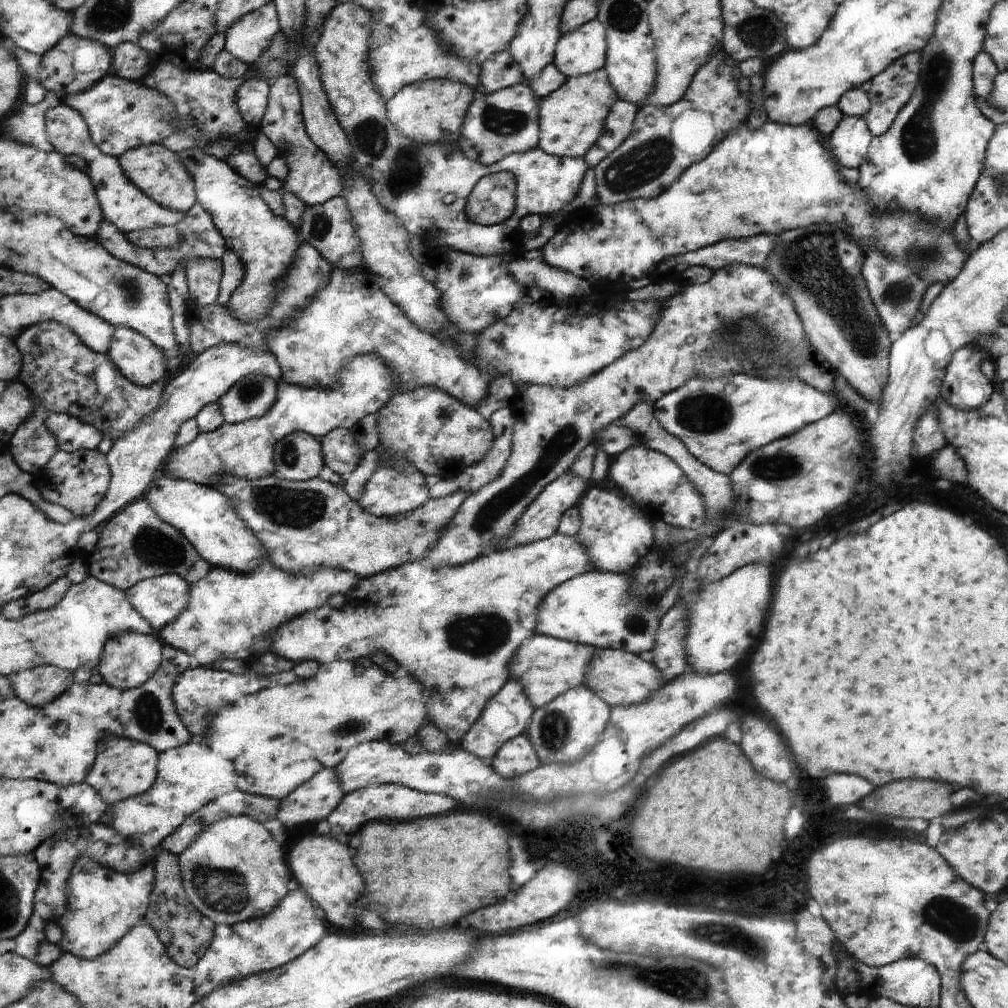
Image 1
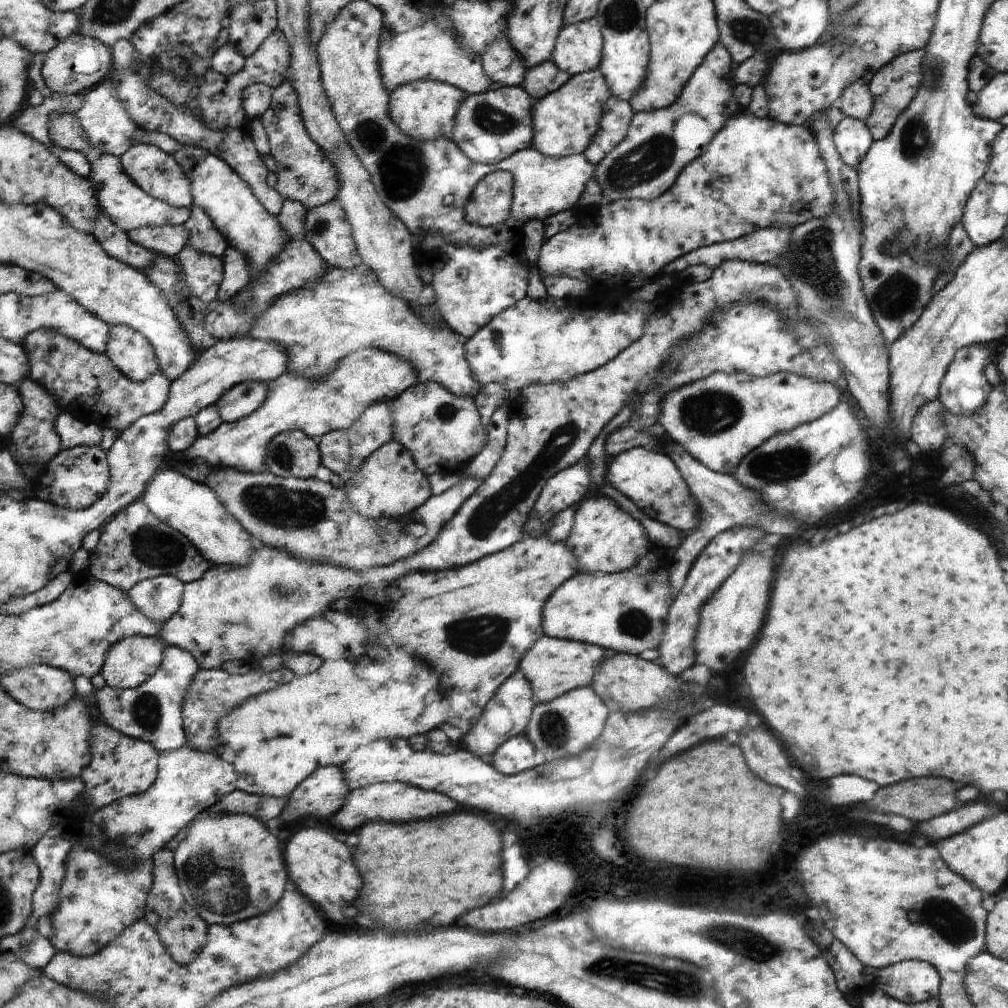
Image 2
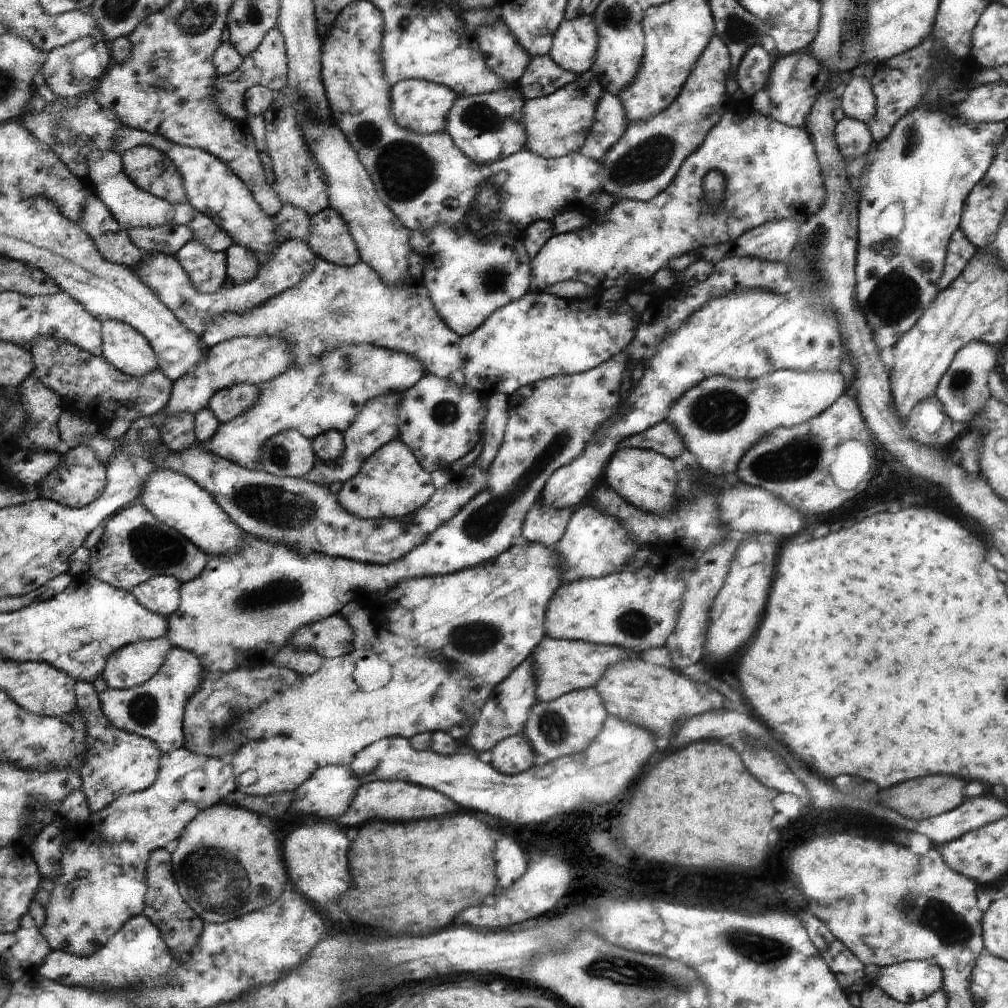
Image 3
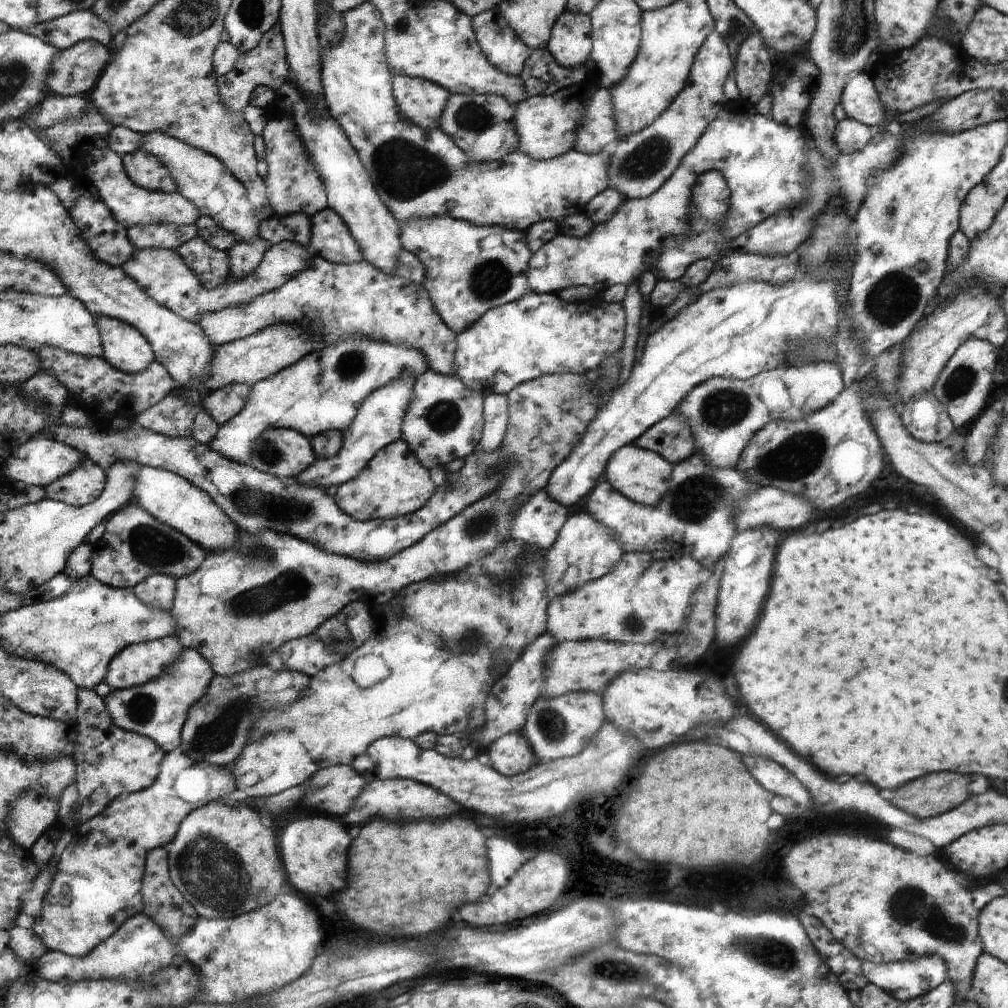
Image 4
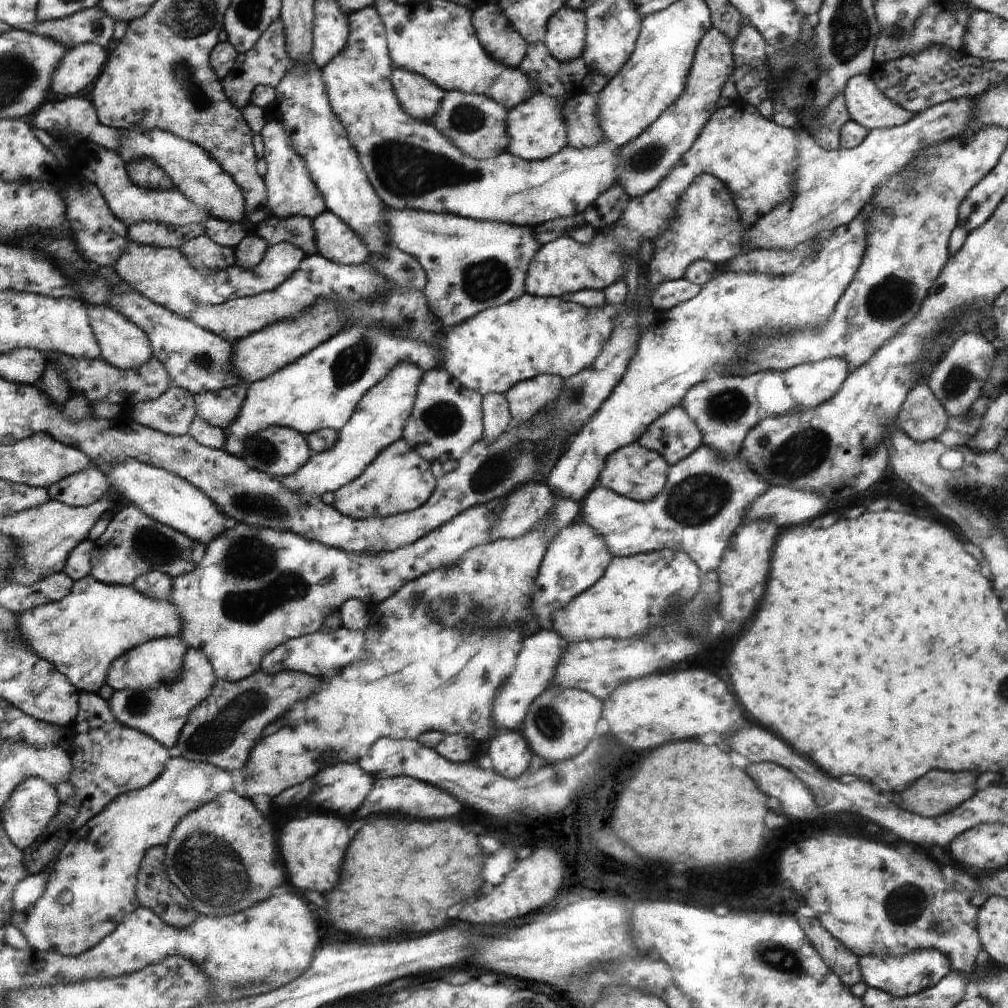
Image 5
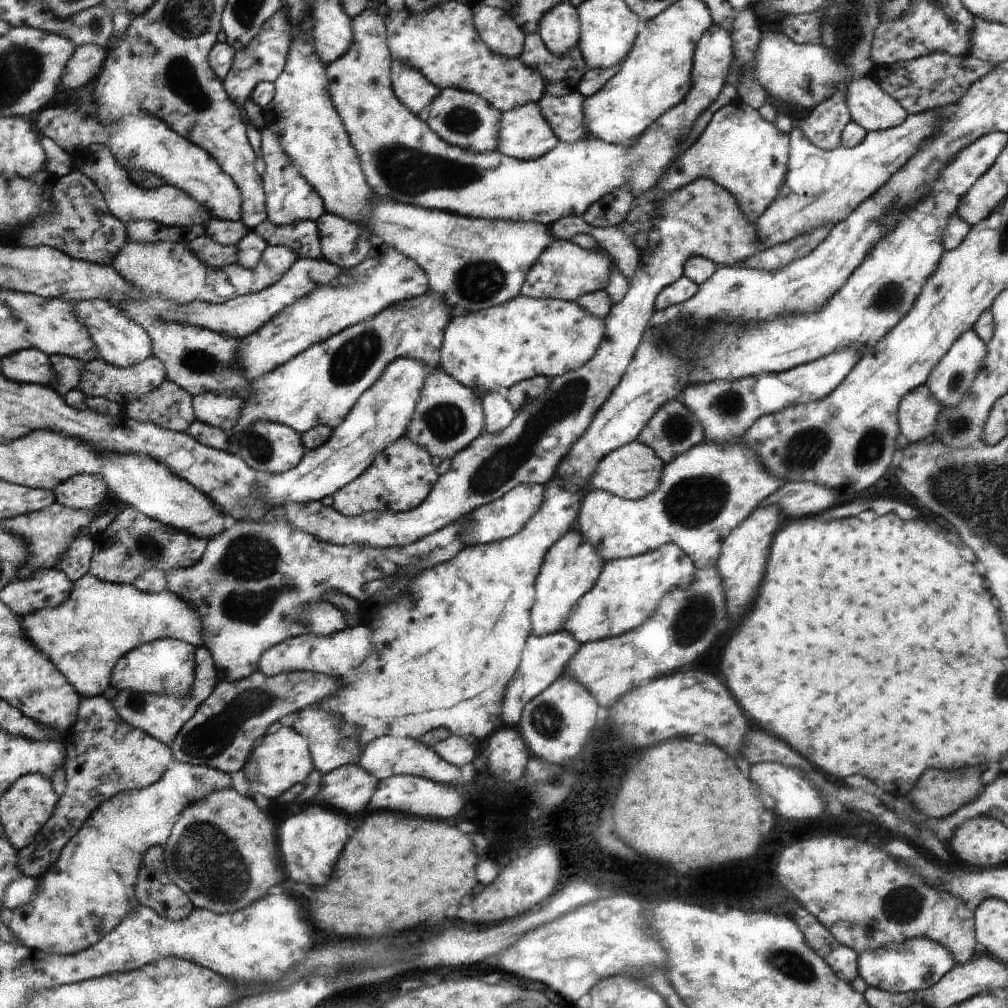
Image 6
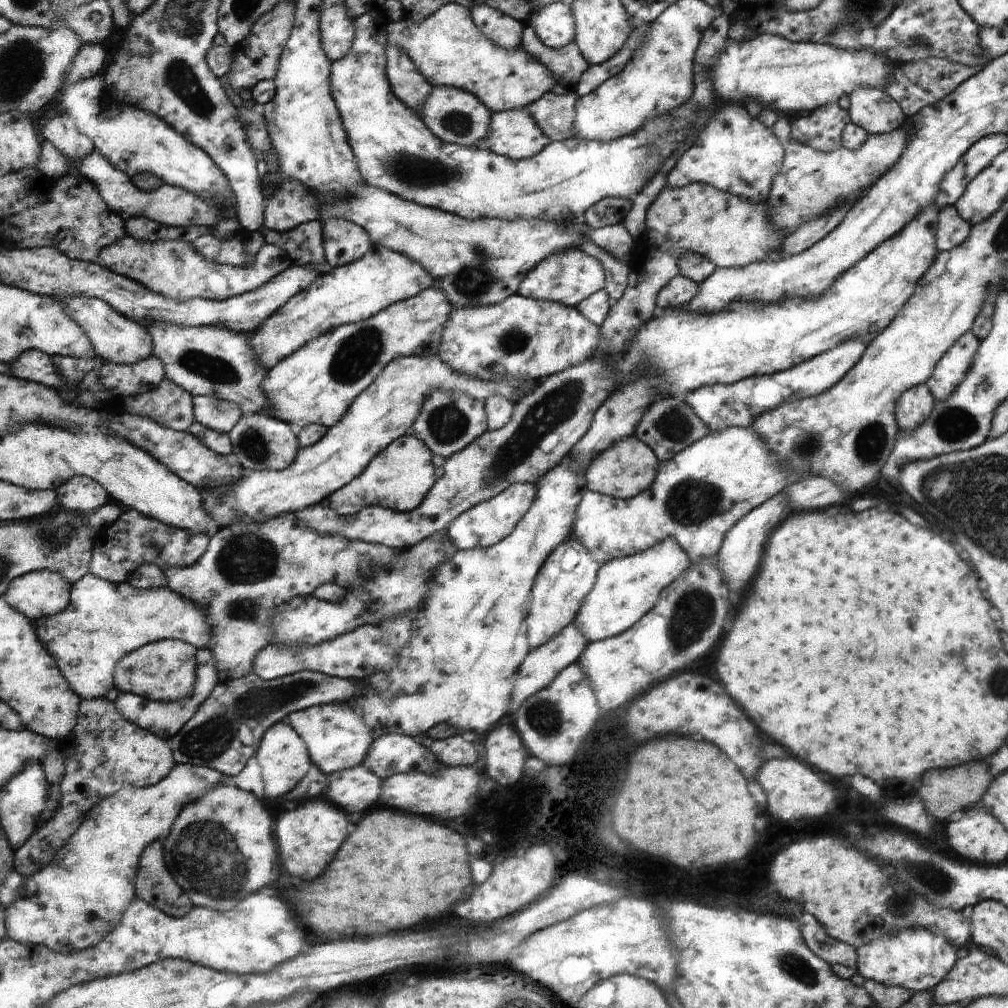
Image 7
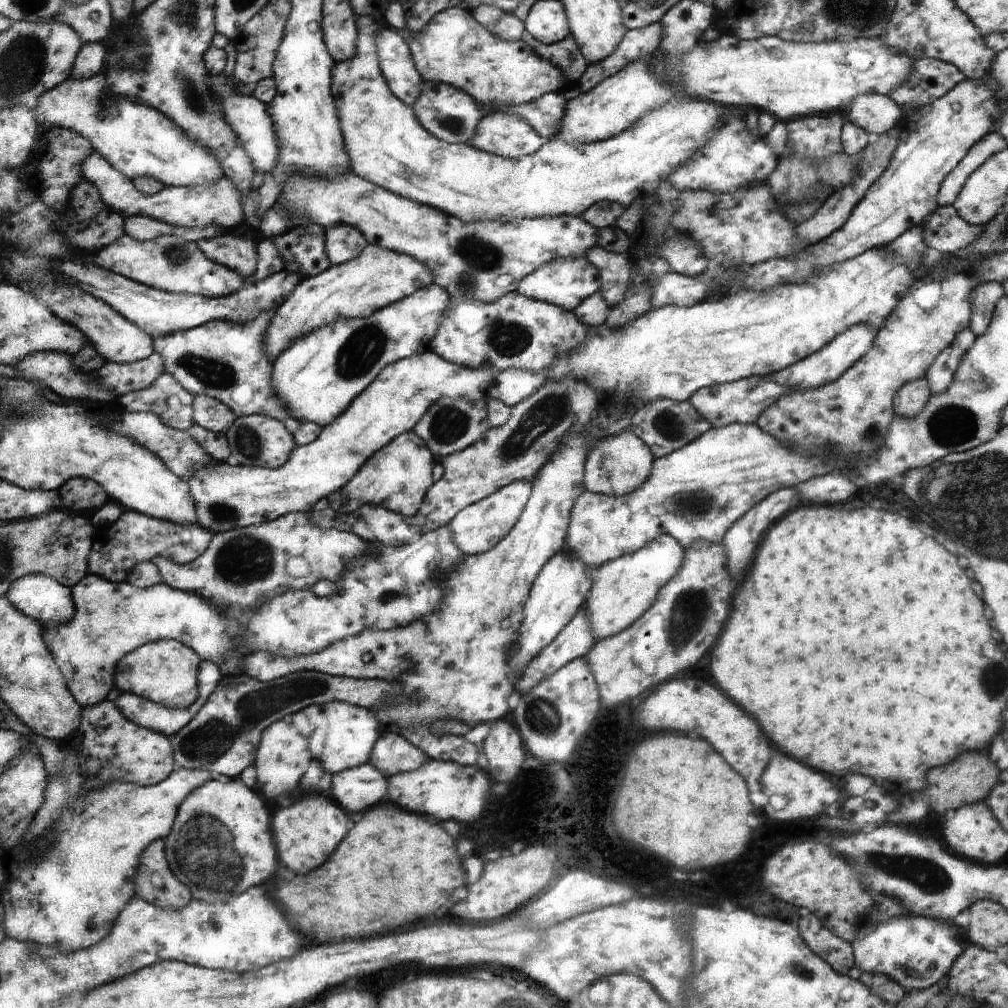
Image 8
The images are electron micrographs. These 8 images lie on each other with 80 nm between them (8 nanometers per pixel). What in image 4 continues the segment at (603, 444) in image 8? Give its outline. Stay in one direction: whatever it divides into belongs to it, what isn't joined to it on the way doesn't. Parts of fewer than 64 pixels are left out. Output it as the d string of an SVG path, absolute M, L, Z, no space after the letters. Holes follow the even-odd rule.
M630 443L622 446L610 458L609 466L606 469L606 480L610 483L610 486L613 486L626 498L646 506L656 506L670 489L673 465L662 455Z

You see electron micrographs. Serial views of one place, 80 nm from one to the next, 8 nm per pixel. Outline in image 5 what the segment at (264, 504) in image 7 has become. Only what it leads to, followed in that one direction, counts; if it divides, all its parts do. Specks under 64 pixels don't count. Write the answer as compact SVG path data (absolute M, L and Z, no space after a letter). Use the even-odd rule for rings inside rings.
M398 363L358 401L354 414L344 428L338 431L334 446L330 450L313 453L296 473L281 478L283 485L298 494L312 493L321 497L325 492L336 492L360 477L386 448L404 437L405 425L413 412L422 378L424 372L418 365Z

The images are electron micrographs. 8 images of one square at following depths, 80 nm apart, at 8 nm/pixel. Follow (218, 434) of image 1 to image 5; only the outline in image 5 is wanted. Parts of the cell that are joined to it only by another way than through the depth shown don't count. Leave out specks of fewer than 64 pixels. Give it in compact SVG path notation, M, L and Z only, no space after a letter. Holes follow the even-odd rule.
M347 325L336 336L284 369L248 384L248 396L240 416L223 430L223 449L242 458L247 439L257 436L269 426L287 426L307 435L320 429L339 431L354 414L362 396L398 363L414 363L425 372L438 366L440 358L442 350L437 345L422 343L414 334L398 334L389 327Z

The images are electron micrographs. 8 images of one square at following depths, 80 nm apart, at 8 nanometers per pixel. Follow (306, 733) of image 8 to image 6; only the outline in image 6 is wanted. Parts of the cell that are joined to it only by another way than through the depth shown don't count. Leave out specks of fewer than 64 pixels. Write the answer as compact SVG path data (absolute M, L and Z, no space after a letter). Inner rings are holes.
M319 706L302 709L290 716L294 717L294 720L292 720L294 730L305 736L309 742L309 751L313 758L314 769L325 775L339 766L358 762L362 751L359 750L357 741L351 740L351 732L355 731L351 725L346 725L343 721L334 723Z

